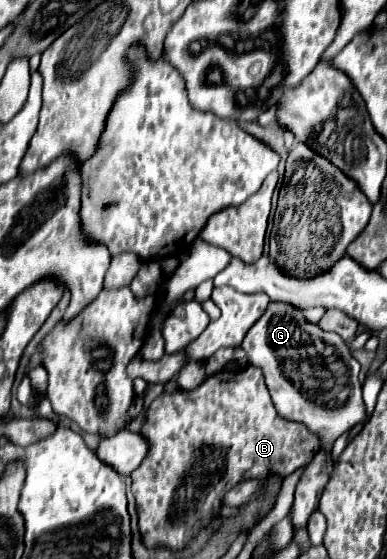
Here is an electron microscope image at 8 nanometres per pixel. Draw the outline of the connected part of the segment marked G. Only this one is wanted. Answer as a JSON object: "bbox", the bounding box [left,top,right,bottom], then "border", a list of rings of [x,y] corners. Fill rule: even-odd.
{"bbox":[241,302,367,444],"border":[[[271,302],[263,316],[245,334],[241,348],[247,352],[249,362],[263,370],[265,384],[279,416],[305,424],[311,432],[319,434],[321,444],[327,440],[333,442],[343,432],[367,422],[361,384],[357,380],[359,362],[351,356],[351,350],[341,336],[323,332],[317,324],[307,322],[303,312],[293,310],[299,308]],[[299,358],[307,358],[311,368],[299,366]]]}

